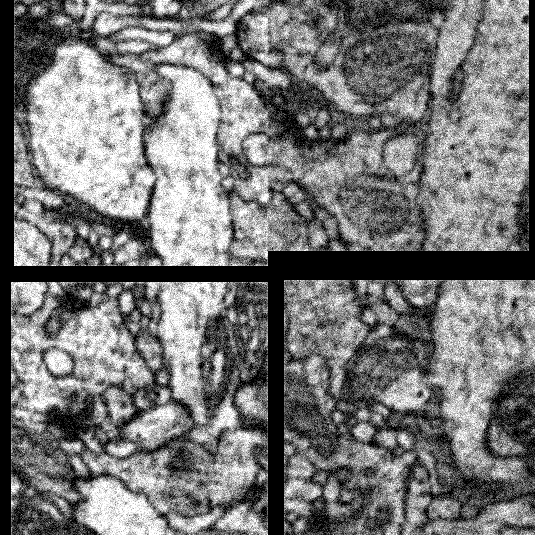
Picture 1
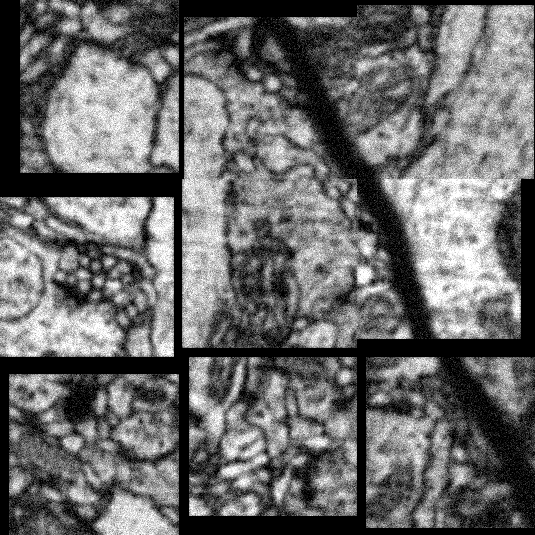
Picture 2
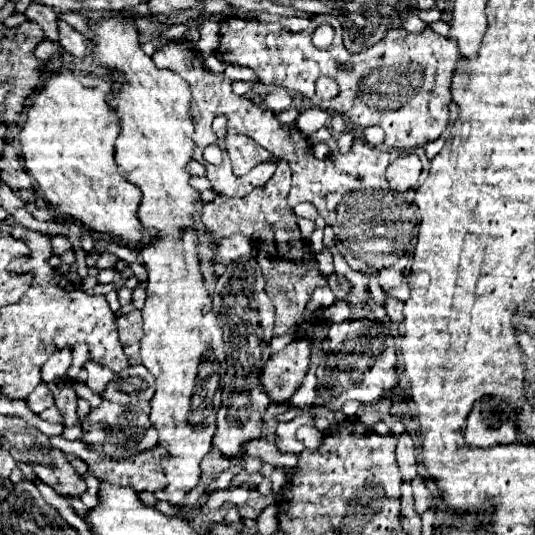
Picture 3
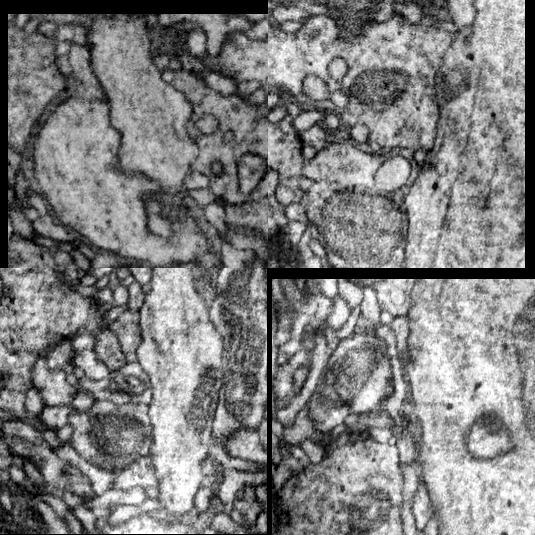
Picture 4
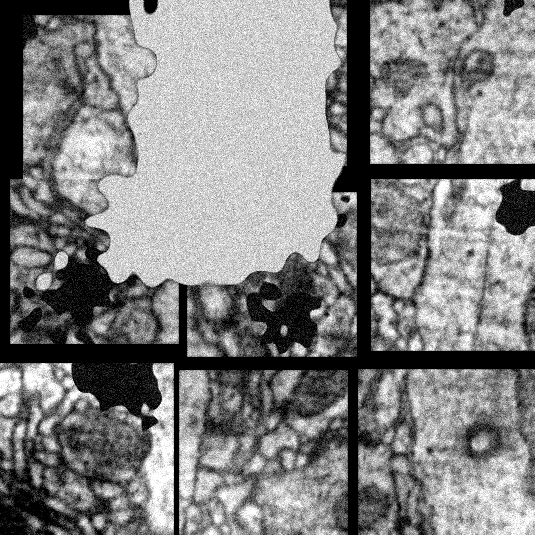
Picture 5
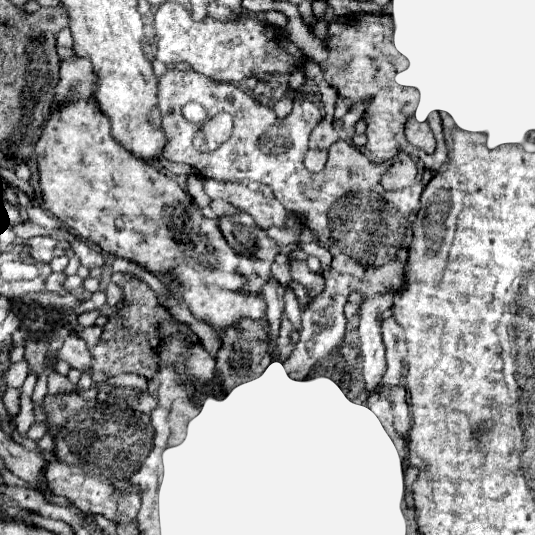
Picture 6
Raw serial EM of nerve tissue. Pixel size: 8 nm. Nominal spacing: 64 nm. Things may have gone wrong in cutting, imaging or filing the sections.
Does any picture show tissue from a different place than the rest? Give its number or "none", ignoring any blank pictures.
none

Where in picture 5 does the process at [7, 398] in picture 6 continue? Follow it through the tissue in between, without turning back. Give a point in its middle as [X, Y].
[8, 406]

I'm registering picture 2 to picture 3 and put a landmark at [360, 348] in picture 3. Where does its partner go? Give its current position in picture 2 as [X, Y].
[374, 315]

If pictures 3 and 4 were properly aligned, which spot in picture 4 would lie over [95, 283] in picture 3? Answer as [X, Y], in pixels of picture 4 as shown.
[94, 281]

